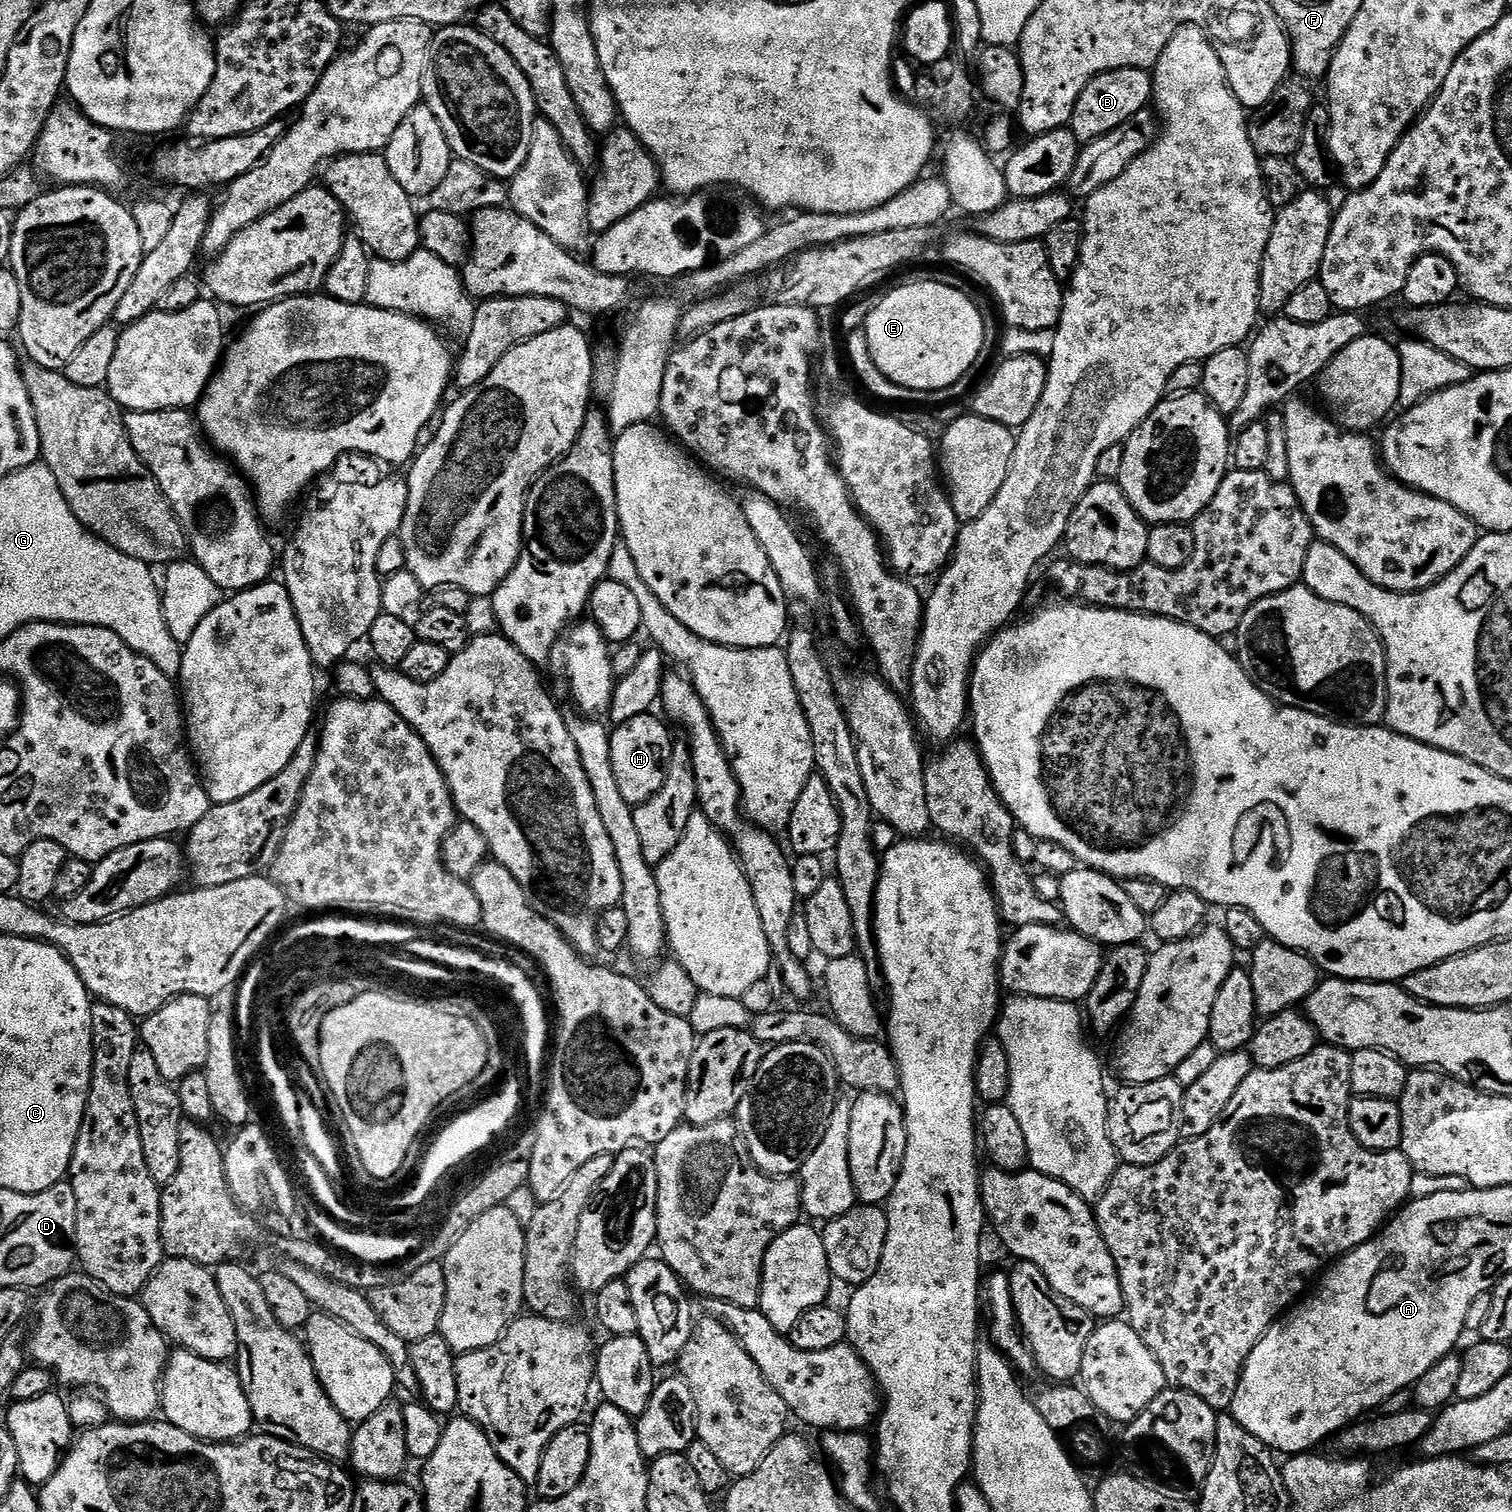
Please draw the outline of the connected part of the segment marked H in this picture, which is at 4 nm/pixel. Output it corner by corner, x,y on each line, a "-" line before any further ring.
649,714
630,718
630,722
617,724
610,732
610,762
614,762
614,778
618,782
622,798
626,798
626,802
633,806
645,804
650,798
654,798
654,794
662,790
668,777
674,739
668,733
669,725
657,716

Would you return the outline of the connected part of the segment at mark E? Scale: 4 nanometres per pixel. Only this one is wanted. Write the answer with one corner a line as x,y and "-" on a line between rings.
936,280
904,284
901,288
894,289
889,296
882,297
880,305
868,316
866,331
870,354
878,370
882,370
886,378
903,388
923,392
942,390
958,382
958,378
962,378
962,374
974,366
978,354
984,348
984,317
985,313
980,312
979,306
966,293
959,292
948,284
939,284

